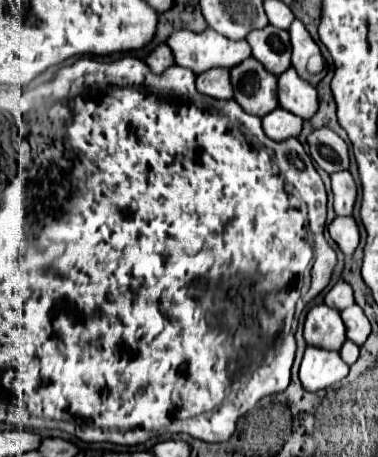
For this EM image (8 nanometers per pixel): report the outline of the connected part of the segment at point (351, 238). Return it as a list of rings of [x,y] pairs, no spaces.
[[[351,215],[349,217],[335,217],[329,223],[329,235],[345,255],[353,255],[353,251],[359,245],[359,229],[357,229],[357,223]]]

